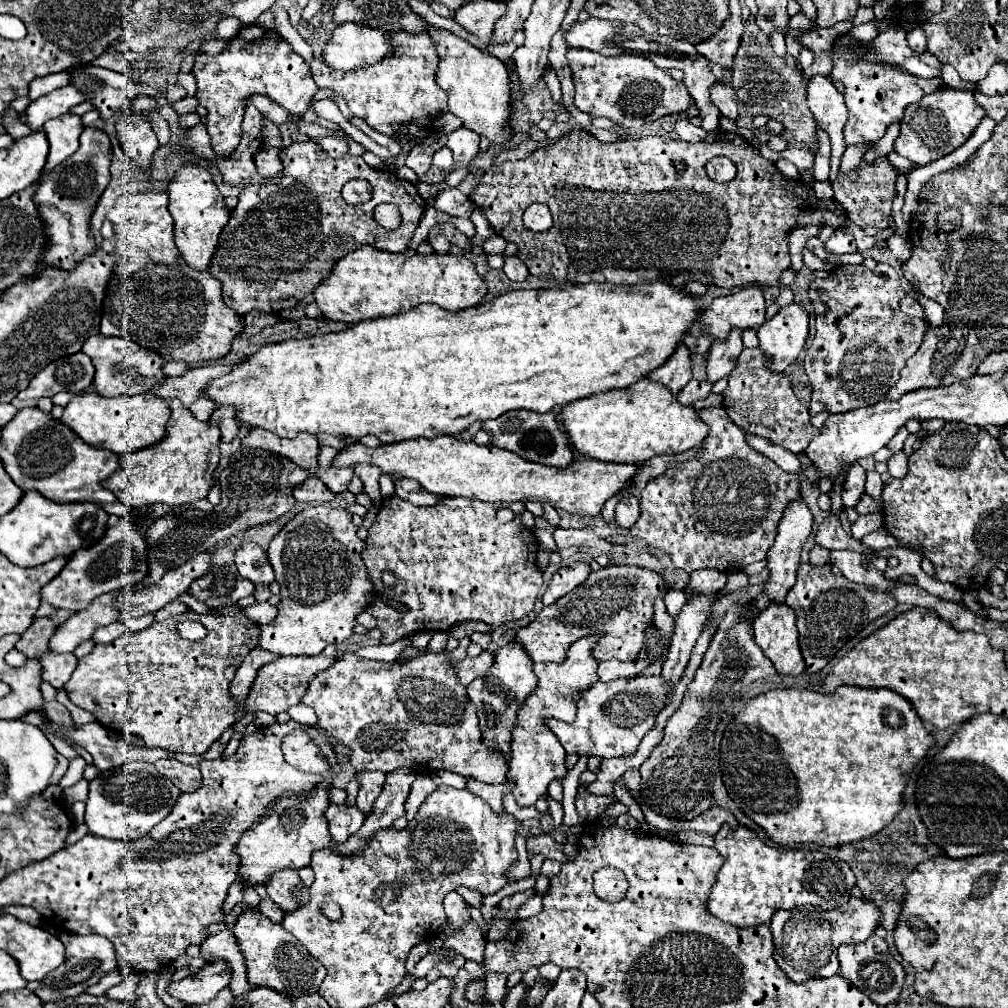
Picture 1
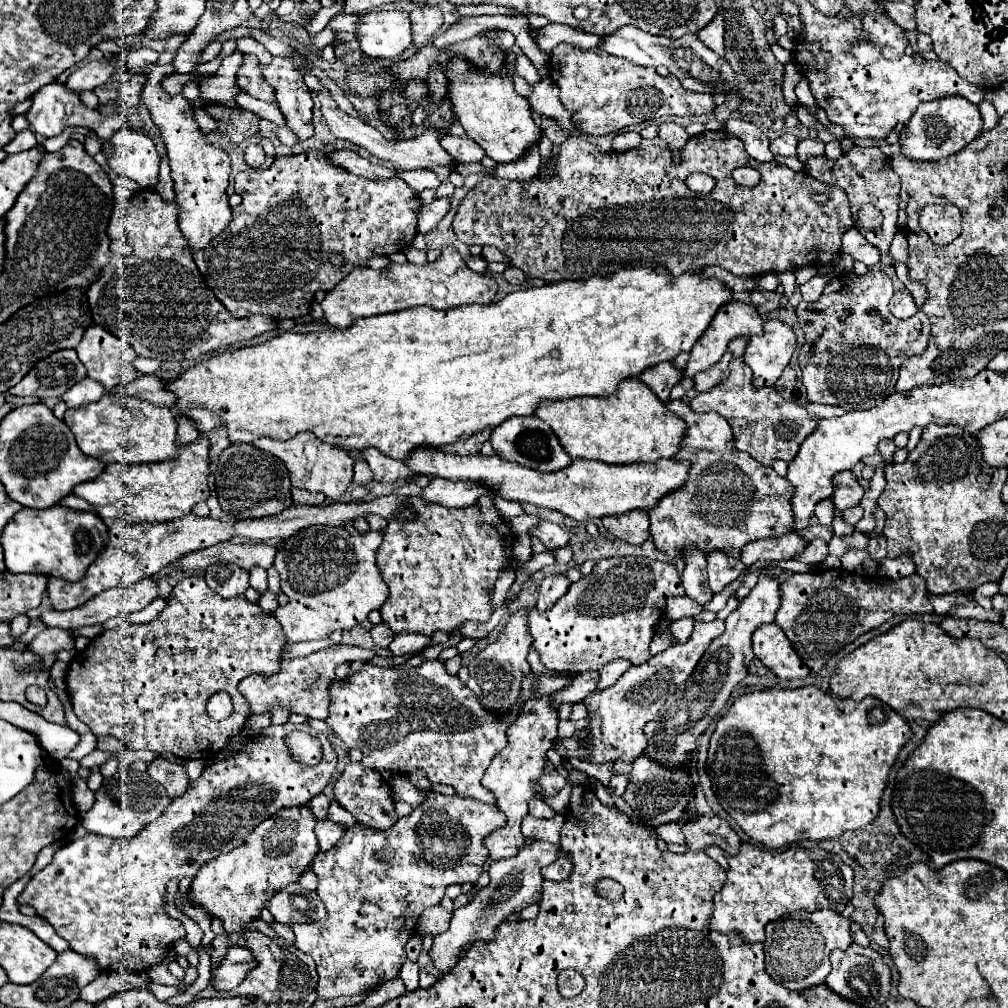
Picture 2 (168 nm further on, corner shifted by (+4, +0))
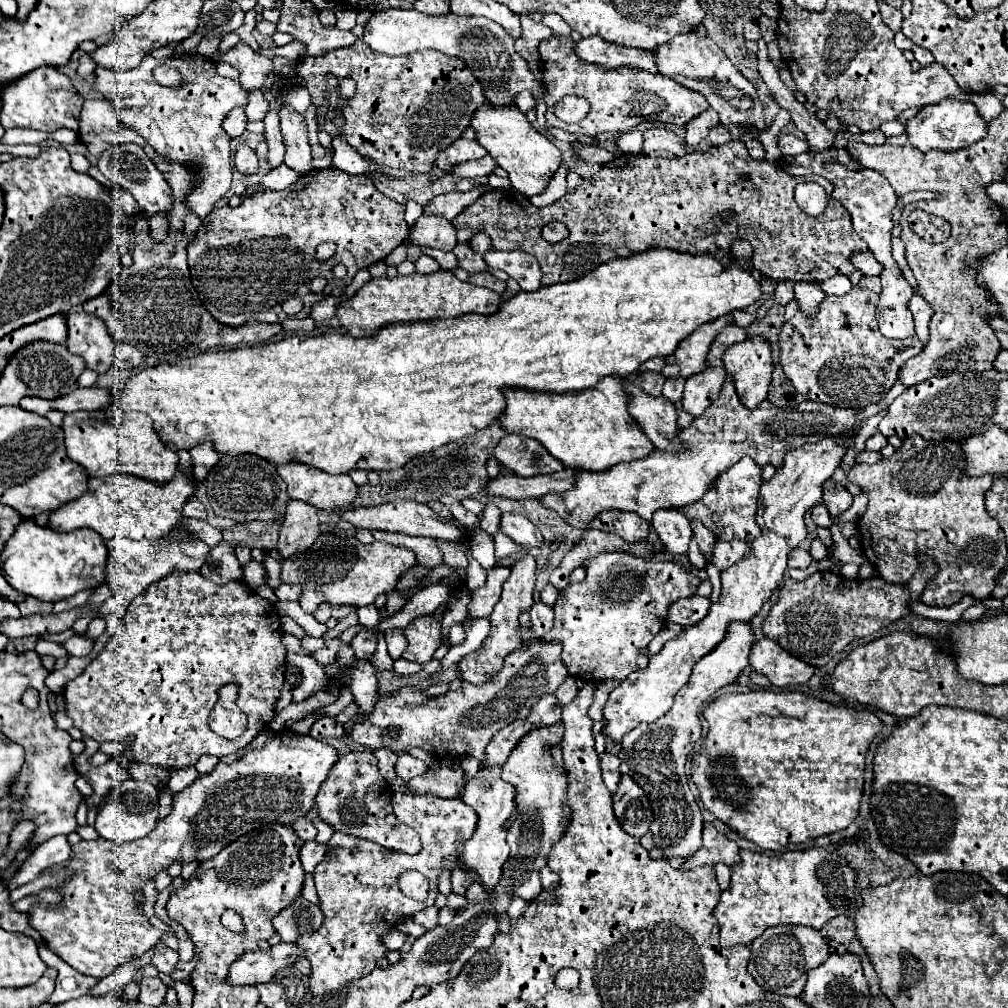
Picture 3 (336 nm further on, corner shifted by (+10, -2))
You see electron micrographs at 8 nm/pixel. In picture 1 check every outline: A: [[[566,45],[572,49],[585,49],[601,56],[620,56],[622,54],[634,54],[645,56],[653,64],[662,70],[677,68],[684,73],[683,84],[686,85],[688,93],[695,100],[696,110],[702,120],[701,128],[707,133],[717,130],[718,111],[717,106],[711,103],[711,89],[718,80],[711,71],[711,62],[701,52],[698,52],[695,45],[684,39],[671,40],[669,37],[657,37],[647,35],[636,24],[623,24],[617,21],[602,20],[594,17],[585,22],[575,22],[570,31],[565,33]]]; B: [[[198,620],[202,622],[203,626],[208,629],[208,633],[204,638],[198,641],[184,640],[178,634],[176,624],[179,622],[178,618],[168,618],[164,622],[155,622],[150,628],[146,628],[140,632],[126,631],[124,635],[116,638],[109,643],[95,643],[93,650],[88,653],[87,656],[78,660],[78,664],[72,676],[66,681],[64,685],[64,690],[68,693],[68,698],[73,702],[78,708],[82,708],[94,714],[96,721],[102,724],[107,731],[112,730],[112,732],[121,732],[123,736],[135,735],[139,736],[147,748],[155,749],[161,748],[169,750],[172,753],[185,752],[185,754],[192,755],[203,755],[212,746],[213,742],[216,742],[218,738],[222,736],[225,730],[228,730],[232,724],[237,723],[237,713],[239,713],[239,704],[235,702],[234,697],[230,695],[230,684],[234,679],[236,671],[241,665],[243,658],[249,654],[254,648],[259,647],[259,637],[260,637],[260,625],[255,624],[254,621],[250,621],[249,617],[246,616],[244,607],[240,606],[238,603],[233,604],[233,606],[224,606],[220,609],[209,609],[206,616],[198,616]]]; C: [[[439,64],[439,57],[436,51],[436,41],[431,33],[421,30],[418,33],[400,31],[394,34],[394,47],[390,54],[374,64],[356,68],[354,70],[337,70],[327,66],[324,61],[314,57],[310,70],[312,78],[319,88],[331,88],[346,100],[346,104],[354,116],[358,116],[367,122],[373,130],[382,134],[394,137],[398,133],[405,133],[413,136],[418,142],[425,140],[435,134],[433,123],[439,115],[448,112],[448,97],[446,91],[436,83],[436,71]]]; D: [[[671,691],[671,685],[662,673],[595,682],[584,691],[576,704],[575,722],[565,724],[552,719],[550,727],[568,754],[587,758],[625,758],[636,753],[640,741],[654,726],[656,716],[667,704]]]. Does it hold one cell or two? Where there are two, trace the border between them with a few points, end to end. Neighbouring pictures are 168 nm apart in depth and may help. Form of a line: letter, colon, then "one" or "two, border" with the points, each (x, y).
A: one
B: one
C: one
D: one

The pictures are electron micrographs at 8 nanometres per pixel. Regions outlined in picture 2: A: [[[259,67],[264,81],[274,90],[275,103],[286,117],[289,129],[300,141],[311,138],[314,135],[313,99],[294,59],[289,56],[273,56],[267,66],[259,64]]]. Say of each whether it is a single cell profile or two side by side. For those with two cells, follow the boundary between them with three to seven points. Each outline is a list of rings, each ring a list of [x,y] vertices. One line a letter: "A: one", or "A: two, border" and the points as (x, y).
A: one

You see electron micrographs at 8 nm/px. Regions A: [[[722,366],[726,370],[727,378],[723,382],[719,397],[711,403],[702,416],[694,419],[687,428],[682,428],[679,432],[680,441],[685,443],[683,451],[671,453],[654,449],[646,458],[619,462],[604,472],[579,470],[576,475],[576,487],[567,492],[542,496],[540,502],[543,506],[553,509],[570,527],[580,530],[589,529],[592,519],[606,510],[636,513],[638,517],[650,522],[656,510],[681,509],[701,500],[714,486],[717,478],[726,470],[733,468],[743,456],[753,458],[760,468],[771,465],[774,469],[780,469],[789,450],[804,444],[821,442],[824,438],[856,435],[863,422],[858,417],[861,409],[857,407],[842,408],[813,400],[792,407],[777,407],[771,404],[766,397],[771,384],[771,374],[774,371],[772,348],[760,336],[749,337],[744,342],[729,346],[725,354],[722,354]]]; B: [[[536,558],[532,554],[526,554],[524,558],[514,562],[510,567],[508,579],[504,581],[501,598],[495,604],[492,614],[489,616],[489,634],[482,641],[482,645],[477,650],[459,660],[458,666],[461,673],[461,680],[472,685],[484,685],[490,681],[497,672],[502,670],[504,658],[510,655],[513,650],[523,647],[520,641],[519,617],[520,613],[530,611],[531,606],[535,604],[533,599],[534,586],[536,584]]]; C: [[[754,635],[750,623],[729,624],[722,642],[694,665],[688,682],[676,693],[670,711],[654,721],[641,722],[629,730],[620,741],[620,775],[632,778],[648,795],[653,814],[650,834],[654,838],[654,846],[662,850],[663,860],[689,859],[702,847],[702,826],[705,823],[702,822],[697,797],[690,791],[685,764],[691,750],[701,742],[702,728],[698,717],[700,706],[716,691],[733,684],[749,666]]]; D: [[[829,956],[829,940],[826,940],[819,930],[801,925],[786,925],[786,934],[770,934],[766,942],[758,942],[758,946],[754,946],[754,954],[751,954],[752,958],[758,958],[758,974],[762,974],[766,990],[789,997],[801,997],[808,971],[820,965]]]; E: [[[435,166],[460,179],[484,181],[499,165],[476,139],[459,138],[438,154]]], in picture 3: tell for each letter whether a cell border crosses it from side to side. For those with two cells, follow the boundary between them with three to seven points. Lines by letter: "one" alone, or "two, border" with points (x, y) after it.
A: two, border (727, 375), (731, 377), (737, 398), (746, 408), (752, 409), (766, 399)
B: one
C: one
D: one
E: two, border (487, 155), (463, 161), (457, 164), (449, 173)

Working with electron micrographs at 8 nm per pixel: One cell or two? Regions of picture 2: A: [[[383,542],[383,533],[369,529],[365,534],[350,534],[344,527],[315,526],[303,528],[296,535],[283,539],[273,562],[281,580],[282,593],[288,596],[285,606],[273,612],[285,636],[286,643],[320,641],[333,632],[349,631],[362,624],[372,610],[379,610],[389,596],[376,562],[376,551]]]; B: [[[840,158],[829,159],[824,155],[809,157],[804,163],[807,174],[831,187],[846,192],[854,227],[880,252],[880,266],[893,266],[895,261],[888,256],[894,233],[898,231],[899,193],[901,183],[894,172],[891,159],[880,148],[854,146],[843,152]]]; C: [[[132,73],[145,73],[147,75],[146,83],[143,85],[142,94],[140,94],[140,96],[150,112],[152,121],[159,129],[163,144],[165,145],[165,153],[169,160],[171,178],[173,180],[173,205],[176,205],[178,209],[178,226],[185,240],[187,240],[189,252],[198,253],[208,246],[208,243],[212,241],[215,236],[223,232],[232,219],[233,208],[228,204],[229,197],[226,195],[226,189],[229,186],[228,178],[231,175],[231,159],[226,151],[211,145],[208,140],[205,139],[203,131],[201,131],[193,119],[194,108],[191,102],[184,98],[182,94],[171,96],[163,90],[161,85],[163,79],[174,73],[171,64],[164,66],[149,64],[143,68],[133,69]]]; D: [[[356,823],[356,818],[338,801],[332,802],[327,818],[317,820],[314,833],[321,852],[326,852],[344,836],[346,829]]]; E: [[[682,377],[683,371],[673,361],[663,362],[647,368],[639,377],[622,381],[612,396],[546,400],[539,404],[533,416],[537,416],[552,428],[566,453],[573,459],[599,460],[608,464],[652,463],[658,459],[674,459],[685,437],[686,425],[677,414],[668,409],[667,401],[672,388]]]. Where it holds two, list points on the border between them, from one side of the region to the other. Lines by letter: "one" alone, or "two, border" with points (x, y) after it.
A: one
B: one
C: one
D: two, border (328, 816), (330, 819), (349, 826)
E: two, border (638, 378), (652, 391), (666, 403)

